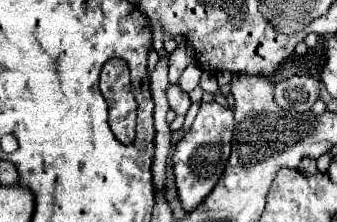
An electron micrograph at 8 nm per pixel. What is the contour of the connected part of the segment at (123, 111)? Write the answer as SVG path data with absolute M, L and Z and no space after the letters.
M109 59L103 65L99 89L108 105L108 122L115 137L123 144L131 144L136 135L137 102L123 59Z

